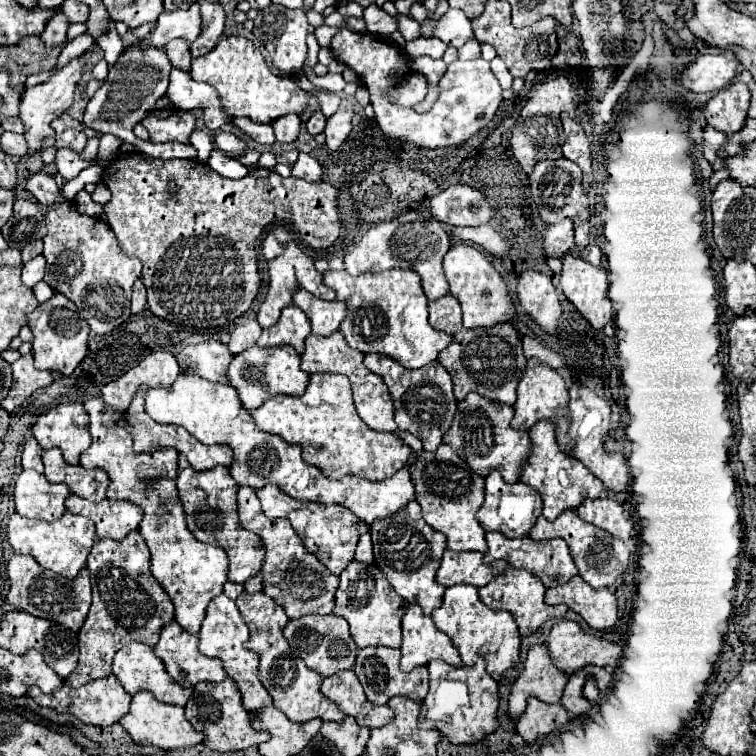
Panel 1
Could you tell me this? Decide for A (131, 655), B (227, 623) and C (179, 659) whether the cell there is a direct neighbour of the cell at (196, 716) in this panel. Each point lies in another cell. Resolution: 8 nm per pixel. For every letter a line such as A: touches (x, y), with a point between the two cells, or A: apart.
A: touches (189, 697)
B: touches (239, 693)
C: touches (209, 681)

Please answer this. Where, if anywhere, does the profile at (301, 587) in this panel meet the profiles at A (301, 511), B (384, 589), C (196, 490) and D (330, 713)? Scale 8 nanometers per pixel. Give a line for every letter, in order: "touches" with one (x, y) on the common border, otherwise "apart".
A: touches (295, 533)
B: touches (335, 594)
C: touches (250, 530)
D: touches (277, 603)

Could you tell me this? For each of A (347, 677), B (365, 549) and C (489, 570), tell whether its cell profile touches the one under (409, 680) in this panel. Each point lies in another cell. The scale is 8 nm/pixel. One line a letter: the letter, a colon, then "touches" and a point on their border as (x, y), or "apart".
A: touches (364, 691)
B: apart
C: apart

